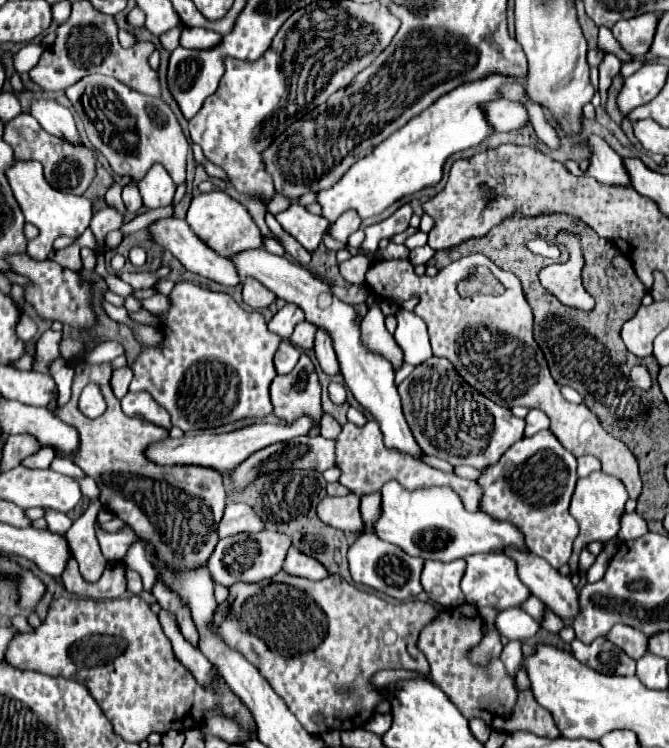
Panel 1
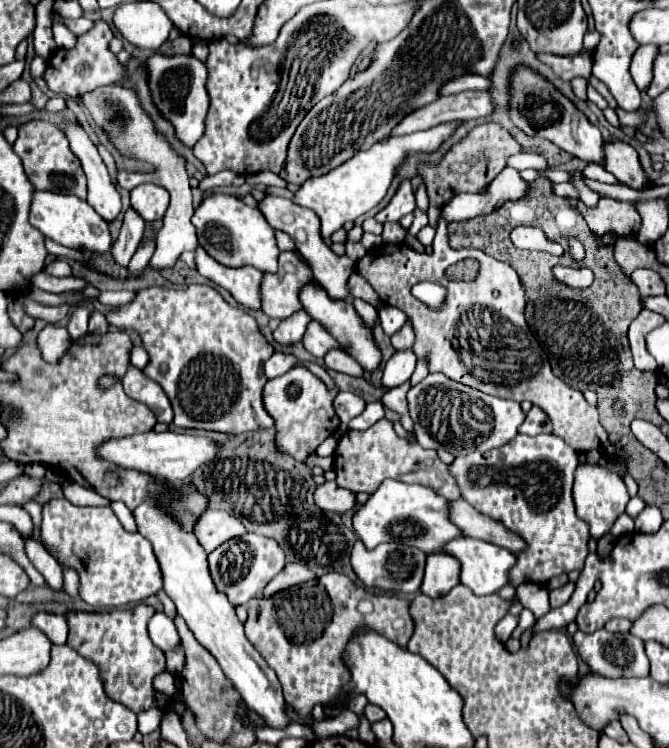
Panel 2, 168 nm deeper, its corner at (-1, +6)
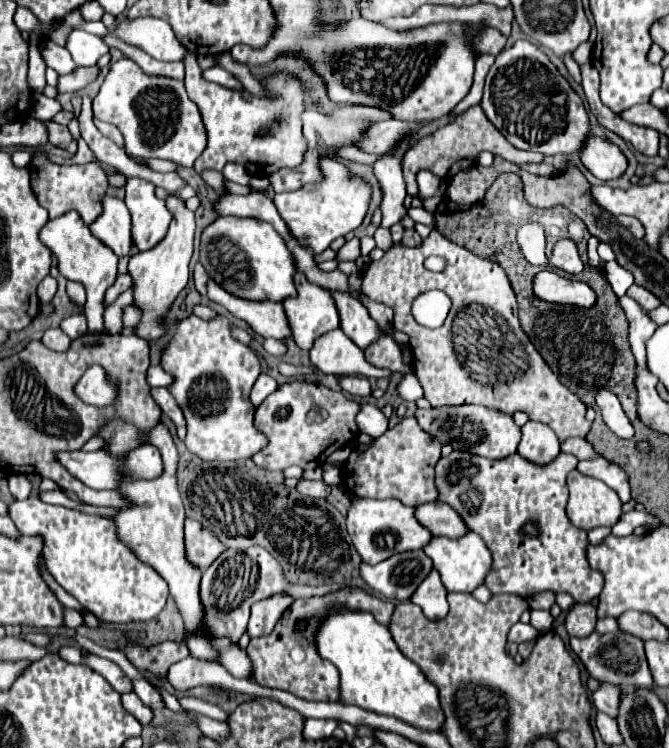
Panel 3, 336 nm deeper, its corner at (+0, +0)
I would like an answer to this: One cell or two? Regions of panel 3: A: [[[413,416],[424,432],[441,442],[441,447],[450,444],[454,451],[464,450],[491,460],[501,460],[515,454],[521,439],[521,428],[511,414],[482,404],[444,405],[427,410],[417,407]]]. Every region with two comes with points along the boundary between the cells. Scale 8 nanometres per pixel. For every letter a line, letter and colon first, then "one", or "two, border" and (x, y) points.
A: one

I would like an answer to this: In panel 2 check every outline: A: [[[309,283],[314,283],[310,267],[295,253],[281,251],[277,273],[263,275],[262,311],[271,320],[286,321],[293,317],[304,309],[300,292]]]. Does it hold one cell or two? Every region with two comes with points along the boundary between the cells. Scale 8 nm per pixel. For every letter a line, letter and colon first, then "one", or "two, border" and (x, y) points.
A: one

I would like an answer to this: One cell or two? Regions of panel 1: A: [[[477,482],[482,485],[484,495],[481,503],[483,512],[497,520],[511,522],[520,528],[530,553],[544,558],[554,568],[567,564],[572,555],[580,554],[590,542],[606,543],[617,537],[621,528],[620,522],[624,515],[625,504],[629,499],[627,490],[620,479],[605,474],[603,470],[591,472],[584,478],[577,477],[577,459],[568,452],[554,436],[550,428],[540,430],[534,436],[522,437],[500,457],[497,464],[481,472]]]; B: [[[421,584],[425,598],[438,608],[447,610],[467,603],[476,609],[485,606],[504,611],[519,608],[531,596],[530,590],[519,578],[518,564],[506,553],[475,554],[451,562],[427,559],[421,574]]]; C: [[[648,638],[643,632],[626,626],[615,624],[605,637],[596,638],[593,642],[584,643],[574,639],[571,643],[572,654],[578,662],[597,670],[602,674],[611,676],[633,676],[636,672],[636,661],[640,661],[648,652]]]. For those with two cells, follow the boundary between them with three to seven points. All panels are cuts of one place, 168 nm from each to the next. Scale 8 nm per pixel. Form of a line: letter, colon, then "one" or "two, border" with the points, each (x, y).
A: two, border (578, 479), (568, 505), (569, 513), (578, 527), (574, 541)
B: two, border (465, 559), (465, 569), (459, 582), (465, 602)
C: two, border (605, 637), (620, 649), (635, 661)

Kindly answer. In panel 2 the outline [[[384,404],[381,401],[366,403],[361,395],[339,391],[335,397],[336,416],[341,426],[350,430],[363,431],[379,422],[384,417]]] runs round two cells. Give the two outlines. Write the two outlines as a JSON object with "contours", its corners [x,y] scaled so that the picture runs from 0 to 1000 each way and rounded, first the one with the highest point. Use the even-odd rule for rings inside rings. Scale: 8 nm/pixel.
{"contours":[[[[507,523],[501,531],[502,556],[508,559],[510,570],[517,571],[526,559],[547,548],[547,535],[528,524]]],[[[570,536],[547,539],[547,548],[544,548],[537,556],[526,559],[519,574],[543,576],[558,570],[558,567],[567,564],[574,557],[574,540]]]]}

